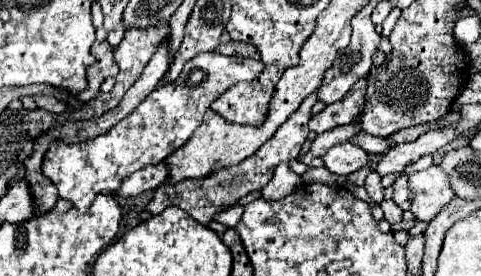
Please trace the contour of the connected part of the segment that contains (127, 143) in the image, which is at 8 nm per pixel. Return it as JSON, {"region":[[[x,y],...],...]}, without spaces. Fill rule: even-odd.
{"region":[[[215,52],[200,53],[199,56],[195,56],[193,60],[189,60],[183,66],[183,72],[179,74],[179,78],[175,82],[171,82],[167,86],[161,86],[161,88],[155,88],[135,108],[135,112],[131,112],[127,118],[123,118],[107,134],[97,136],[93,140],[85,140],[81,144],[53,142],[49,146],[45,158],[43,158],[41,172],[55,184],[55,188],[59,190],[59,196],[61,198],[73,202],[77,210],[87,212],[97,194],[101,194],[101,192],[113,192],[133,172],[137,172],[137,170],[141,170],[141,168],[145,168],[149,164],[159,164],[169,154],[173,154],[175,150],[179,150],[191,138],[191,134],[195,132],[195,128],[203,122],[203,114],[207,112],[207,108],[211,108],[211,102],[217,100],[223,92],[227,92],[237,82],[251,84],[251,82],[261,82],[261,78],[263,78],[263,82],[277,82],[279,80],[279,76],[275,76],[275,72],[271,72],[271,68],[263,68],[261,62],[253,62],[251,58],[223,56]]]}

